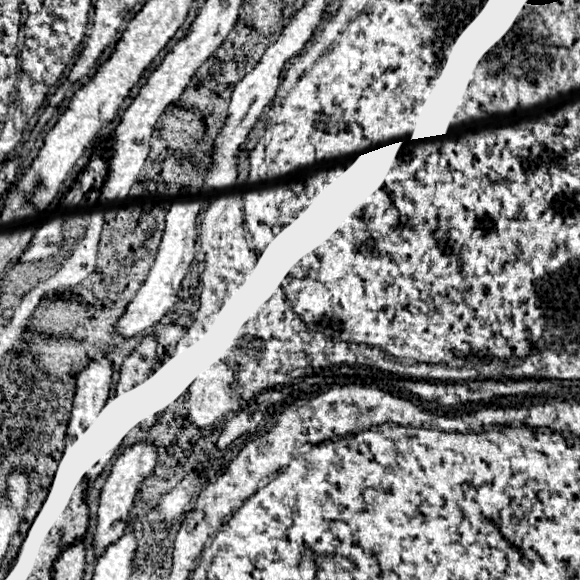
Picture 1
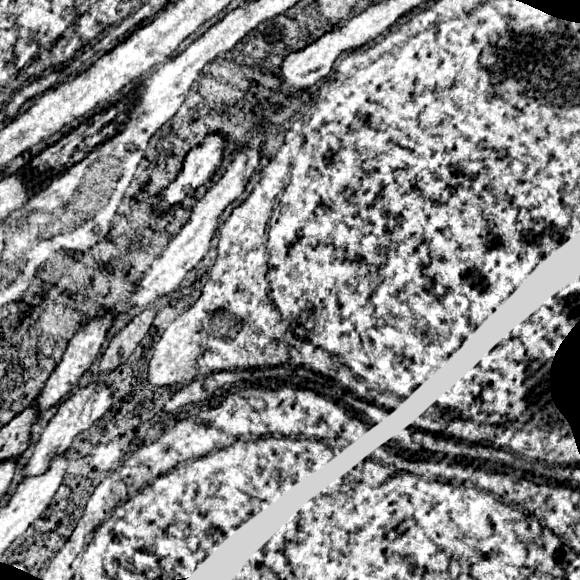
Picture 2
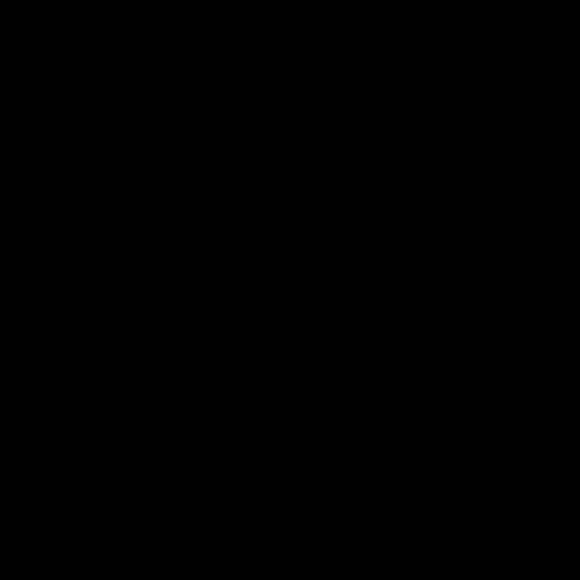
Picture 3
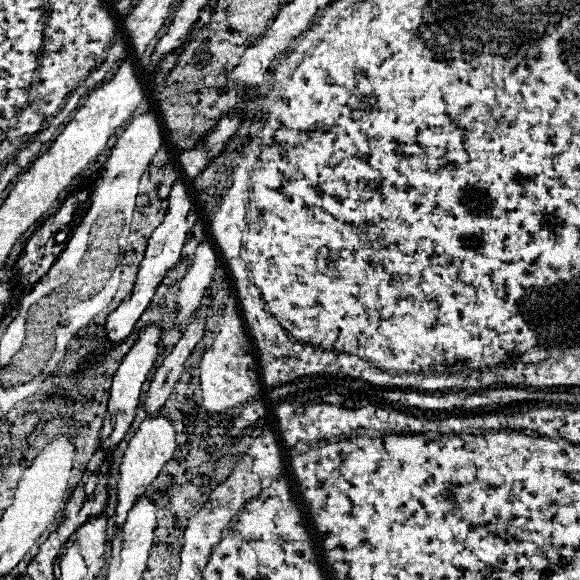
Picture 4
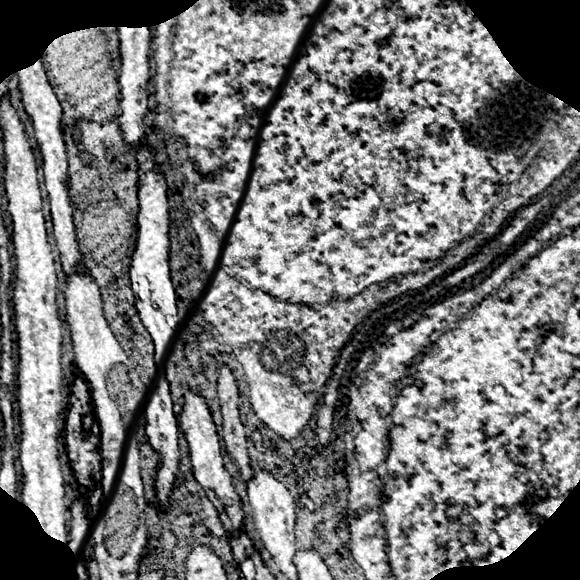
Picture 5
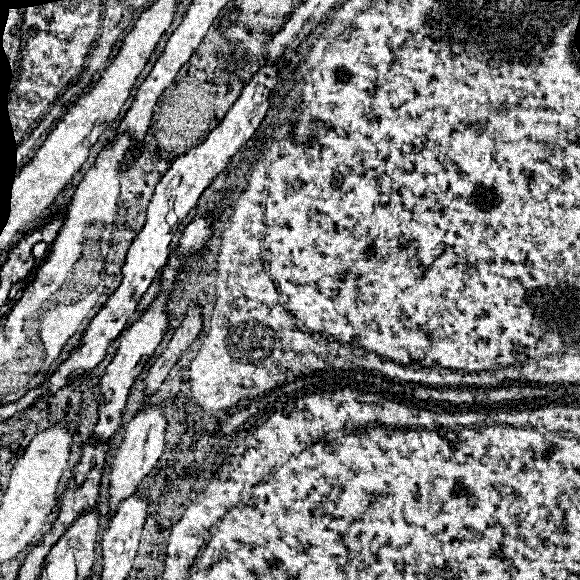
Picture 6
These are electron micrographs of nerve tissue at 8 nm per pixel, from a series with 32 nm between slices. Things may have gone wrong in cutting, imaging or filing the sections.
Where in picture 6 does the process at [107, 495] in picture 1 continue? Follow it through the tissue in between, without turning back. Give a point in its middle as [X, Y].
[143, 446]

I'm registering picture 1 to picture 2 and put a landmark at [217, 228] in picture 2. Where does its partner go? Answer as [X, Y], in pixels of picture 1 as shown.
[195, 230]

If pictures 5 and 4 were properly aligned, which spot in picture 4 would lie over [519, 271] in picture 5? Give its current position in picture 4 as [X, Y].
[466, 433]

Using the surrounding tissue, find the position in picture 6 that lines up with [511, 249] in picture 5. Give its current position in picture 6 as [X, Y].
[488, 407]

